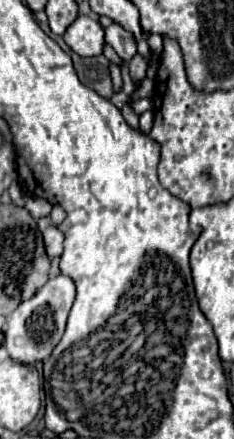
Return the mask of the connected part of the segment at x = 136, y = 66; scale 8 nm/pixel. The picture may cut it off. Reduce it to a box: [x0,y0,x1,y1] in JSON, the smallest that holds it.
[129,54,147,88]

